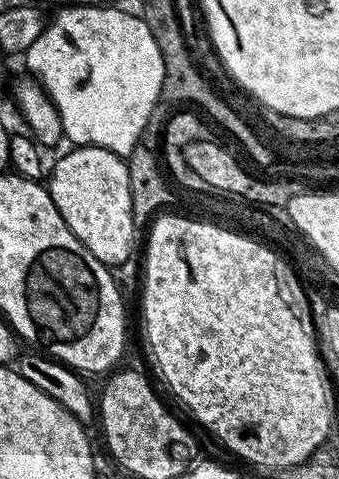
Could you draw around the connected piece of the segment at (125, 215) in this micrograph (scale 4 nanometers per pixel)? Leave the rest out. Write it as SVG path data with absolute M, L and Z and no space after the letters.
M75 146L70 150L52 168L50 165L45 187L69 230L73 230L97 262L108 266L123 264L131 256L137 235L126 159L104 148Z

